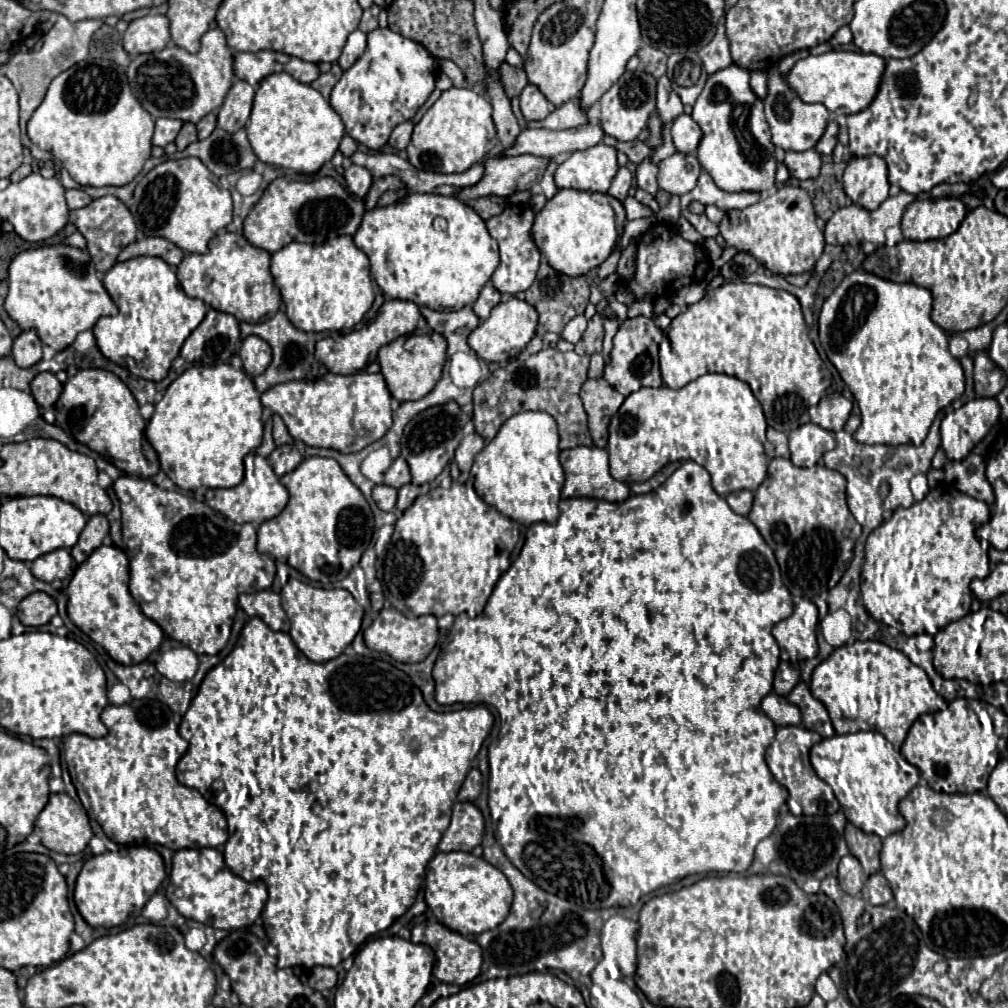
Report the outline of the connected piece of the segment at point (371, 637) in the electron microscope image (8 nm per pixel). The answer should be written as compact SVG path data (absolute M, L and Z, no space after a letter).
M382 608L374 618L372 626L364 630L364 642L370 650L384 652L398 662L422 662L436 646L436 640L439 638L437 625L437 618L434 616L406 618L396 608Z

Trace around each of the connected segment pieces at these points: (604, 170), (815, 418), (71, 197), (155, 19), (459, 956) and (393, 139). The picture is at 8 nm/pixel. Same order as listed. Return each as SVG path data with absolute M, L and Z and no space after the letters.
M600 142L586 150L572 152L564 162L560 162L554 182L558 188L606 192L616 172L616 150Z
M842 394L824 396L816 406L810 410L810 420L826 430L840 432L852 412L852 402L846 400Z
M66 190L66 202L70 210L76 210L88 206L92 202L92 196L88 196L84 190Z
M148 14L128 24L122 40L128 54L150 54L162 50L170 44L170 22L162 14Z
M432 922L432 924L428 924L428 926L424 928L424 932L422 932L422 928L420 928L418 932L414 932L414 938L412 938L412 940L420 942L420 944L426 944L426 946L430 946L430 948L434 950L436 962L434 962L434 970L432 970L432 974L434 974L434 978L438 978L440 982L464 986L464 984L472 982L472 980L474 980L474 978L481 972L483 960L480 946L478 946L476 942L472 942L472 940L460 936L458 932L448 930L448 928L442 926L440 922Z
M402 122L400 126L394 128L388 144L390 144L392 148L396 148L396 150L404 150L404 148L410 144L412 130L414 130L414 124L412 124L412 122Z

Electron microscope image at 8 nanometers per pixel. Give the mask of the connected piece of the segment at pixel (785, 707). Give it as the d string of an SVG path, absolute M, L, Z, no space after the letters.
M770 692L762 700L762 710L768 714L768 718L772 718L776 726L800 726L802 724L798 706L788 702L786 696L778 696L776 692Z

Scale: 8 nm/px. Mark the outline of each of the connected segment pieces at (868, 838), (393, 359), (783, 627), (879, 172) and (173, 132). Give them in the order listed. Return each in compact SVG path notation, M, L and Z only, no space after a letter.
M852 824L846 826L846 834L844 836L846 836L846 842L848 842L850 854L860 860L864 874L870 876L870 874L880 872L881 839L876 834L866 834L866 832L858 830Z
M436 332L406 334L378 350L380 372L386 380L386 386L392 398L398 402L410 402L410 400L424 398L434 388L434 384L440 380L444 362L446 362L446 340Z
M802 598L794 604L792 616L772 628L772 636L780 649L788 653L790 662L802 662L816 656L818 623L818 608L809 599Z
M878 154L852 158L844 170L844 192L852 202L860 202L860 206L868 206L868 210L872 210L872 206L880 206L880 202L884 202L890 192L888 166L884 158Z
M158 118L156 120L156 130L154 130L154 136L152 136L152 142L156 146L166 146L170 142L174 142L174 138L178 136L180 128L182 128L184 122L180 120L172 120L172 118Z

